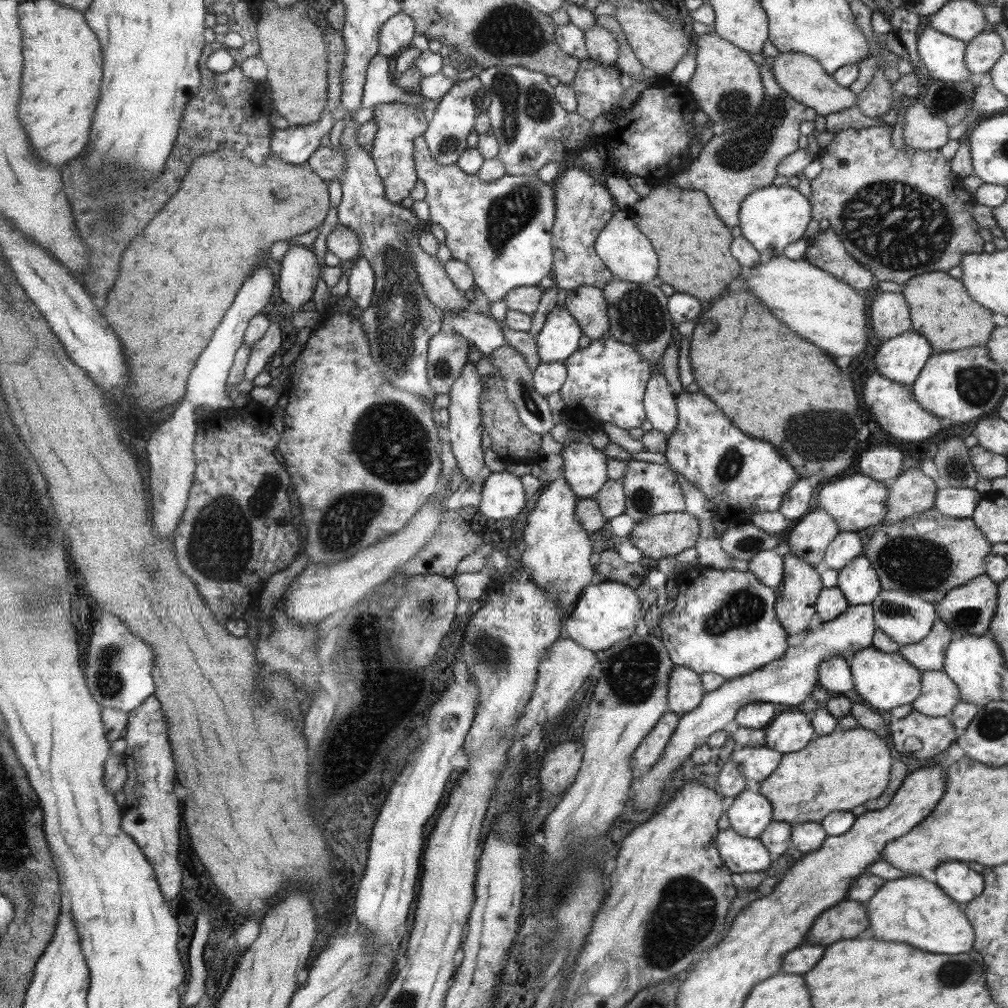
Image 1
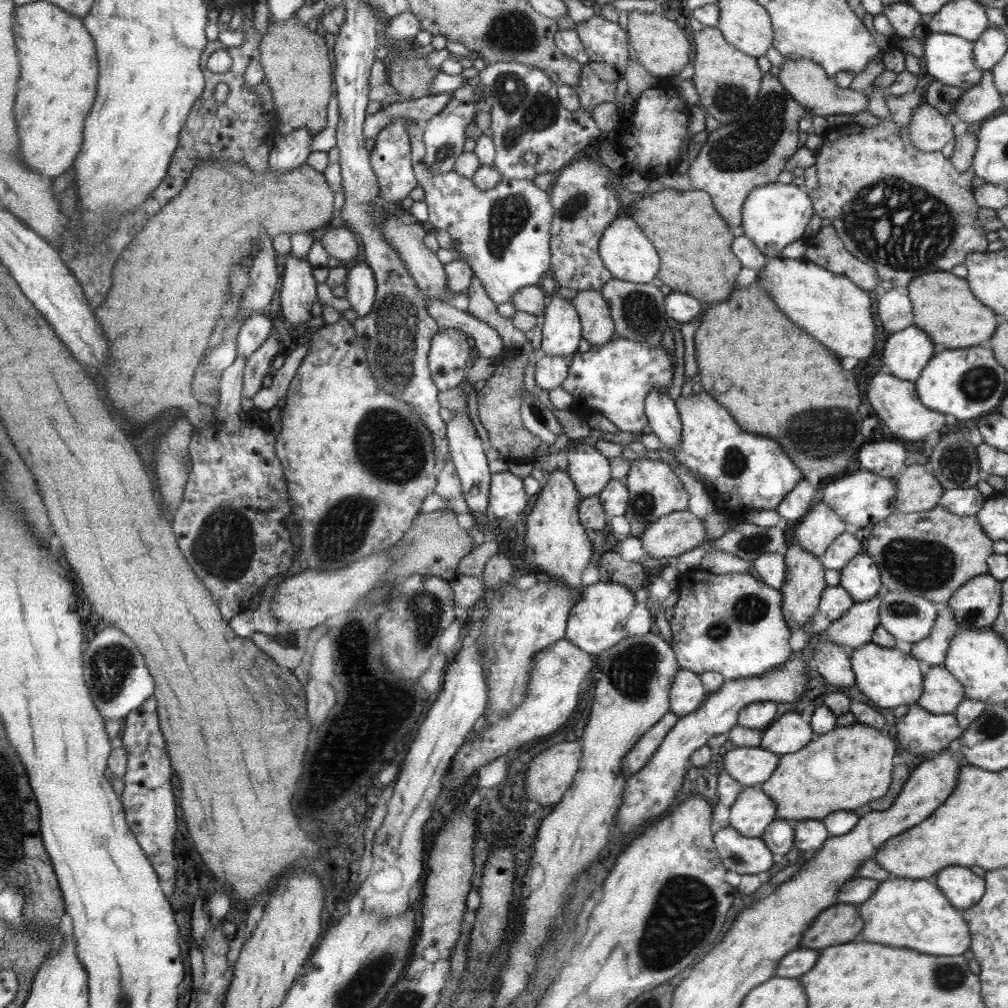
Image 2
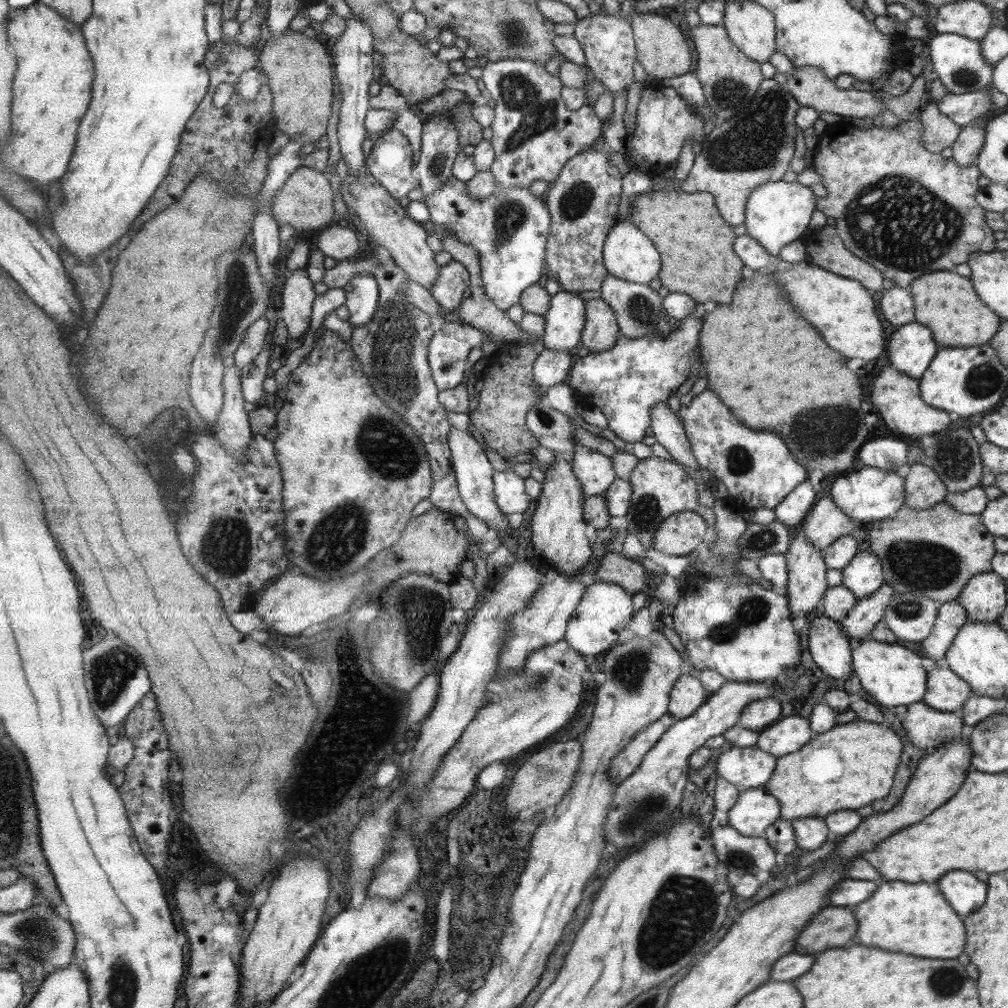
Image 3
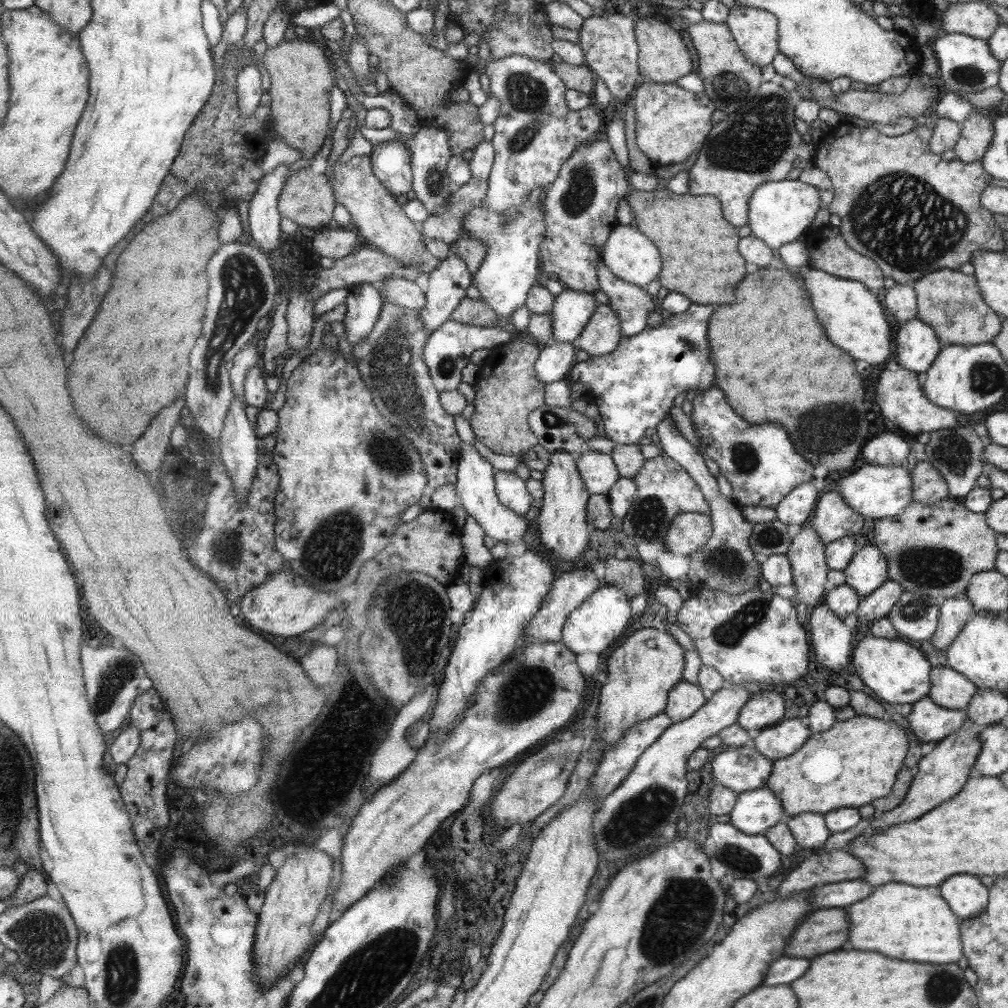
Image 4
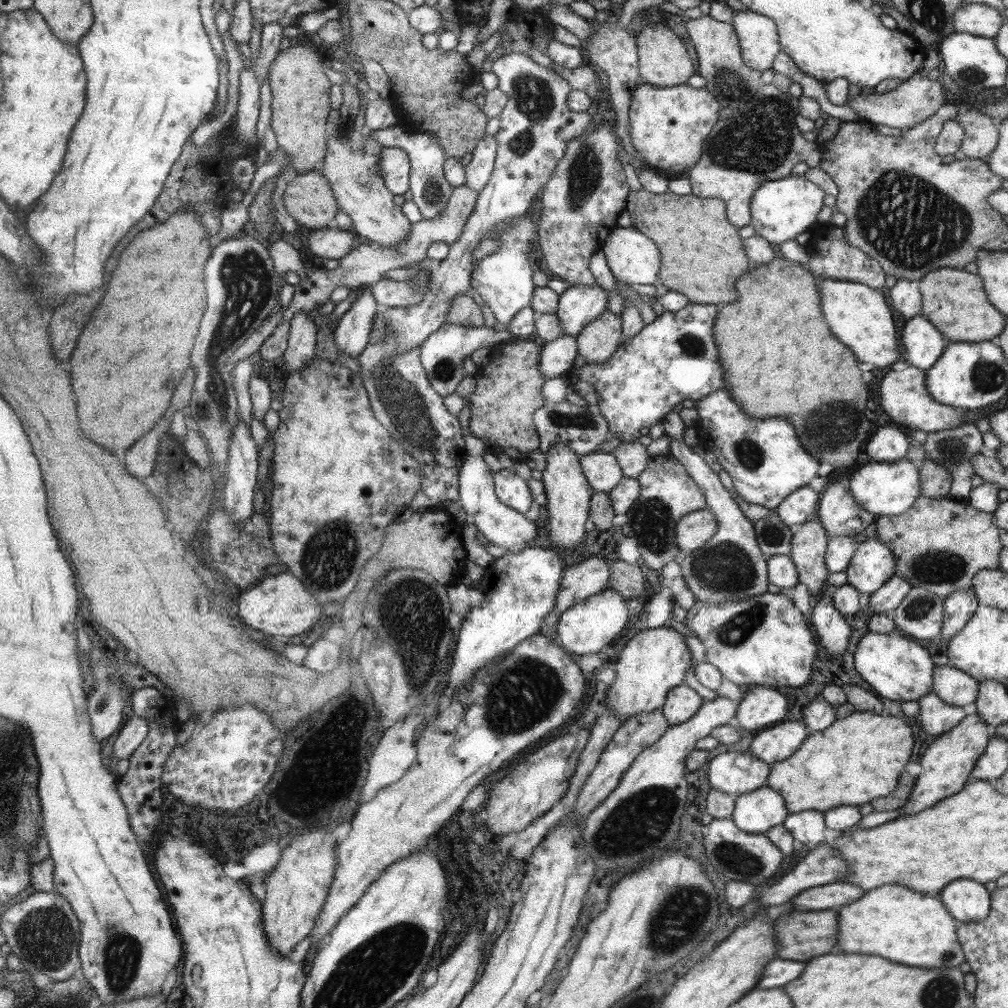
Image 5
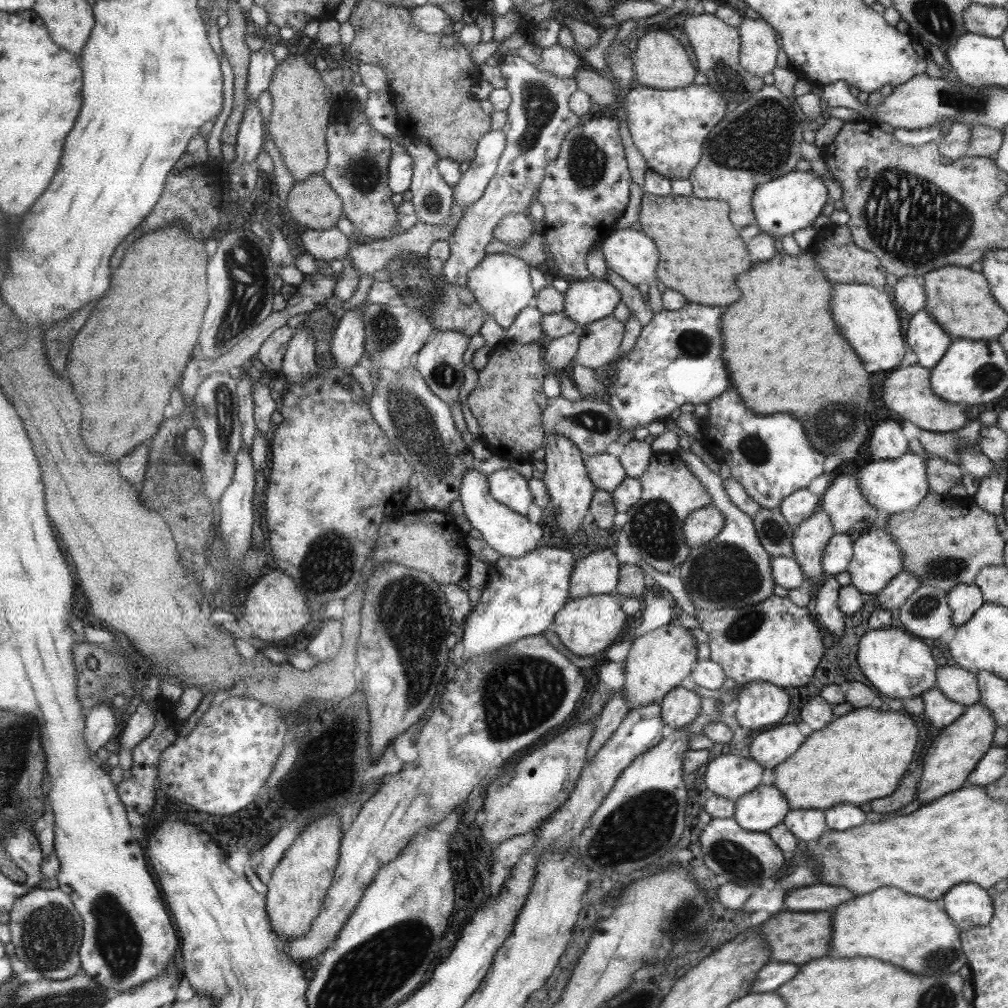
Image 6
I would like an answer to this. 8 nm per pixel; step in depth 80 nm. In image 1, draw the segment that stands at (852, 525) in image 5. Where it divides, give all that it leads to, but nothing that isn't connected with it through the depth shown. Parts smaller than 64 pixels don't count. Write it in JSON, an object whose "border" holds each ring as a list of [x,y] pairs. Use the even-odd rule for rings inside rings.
{"border":[[[817,507],[801,518],[787,536],[788,553],[819,569],[824,552],[840,533],[840,527],[821,508]]]}

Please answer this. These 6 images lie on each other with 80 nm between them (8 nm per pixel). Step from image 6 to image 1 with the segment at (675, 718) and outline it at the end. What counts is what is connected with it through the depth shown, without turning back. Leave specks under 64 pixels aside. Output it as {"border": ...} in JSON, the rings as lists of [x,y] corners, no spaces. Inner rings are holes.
{"border":[[[672,666],[669,673],[669,711],[681,716],[691,712],[704,698],[705,690],[700,675],[688,667]]]}

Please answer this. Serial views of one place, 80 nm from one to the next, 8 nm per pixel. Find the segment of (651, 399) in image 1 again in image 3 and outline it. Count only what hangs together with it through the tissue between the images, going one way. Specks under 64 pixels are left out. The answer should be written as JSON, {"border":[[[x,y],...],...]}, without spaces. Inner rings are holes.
{"border":[[[666,402],[655,404],[651,410],[651,432],[656,442],[661,444],[679,466],[701,469],[697,467],[688,439],[685,436],[682,423],[669,410]]]}

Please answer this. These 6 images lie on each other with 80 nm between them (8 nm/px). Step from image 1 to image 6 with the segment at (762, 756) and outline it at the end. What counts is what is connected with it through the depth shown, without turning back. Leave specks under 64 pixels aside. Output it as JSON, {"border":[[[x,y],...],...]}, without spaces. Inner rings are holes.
{"border":[[[733,754],[717,756],[706,763],[704,783],[711,794],[729,797],[735,802],[761,784],[763,769],[751,758]]]}

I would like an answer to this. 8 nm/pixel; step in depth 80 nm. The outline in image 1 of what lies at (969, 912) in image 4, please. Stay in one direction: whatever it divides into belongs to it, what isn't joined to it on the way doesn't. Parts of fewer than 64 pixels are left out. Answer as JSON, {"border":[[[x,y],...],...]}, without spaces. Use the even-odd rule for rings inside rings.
{"border":[[[951,859],[937,865],[934,871],[936,886],[962,905],[975,900],[983,890],[983,876],[969,870],[963,862]]]}

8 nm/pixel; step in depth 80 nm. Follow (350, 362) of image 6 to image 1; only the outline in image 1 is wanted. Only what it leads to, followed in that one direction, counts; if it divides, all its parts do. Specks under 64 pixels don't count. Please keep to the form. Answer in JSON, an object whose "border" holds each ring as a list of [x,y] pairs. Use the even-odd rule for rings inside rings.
{"border":[[[360,257],[349,269],[347,296],[356,306],[366,309],[369,306],[374,289],[374,272],[365,258]]]}

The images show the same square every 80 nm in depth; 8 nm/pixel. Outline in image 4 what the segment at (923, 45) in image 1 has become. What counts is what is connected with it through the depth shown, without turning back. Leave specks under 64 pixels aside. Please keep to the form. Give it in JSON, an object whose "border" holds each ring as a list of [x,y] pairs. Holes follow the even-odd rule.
{"border":[[[943,34],[930,42],[937,61],[939,76],[946,90],[951,92],[981,92],[984,88],[995,86],[999,76],[999,61],[991,57],[985,39],[971,38],[965,34]]]}

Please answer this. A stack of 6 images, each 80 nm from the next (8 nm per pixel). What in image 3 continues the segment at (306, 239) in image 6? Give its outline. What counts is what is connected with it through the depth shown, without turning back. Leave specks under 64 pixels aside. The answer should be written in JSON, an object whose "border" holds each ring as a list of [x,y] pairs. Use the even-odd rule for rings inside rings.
{"border":[[[334,224],[325,232],[313,236],[313,242],[325,257],[343,261],[355,257],[355,252],[364,245],[361,232],[353,232],[351,229]]]}

